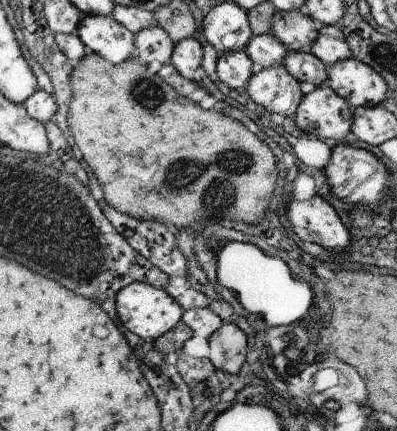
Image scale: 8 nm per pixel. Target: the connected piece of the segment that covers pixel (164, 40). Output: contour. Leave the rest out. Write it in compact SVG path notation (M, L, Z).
M147 27L135 33L133 41L137 49L137 57L141 57L145 63L149 61L159 61L161 65L171 63L171 53L173 53L173 39L163 27Z

